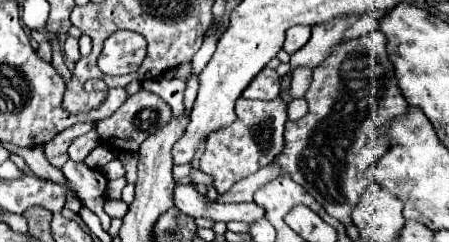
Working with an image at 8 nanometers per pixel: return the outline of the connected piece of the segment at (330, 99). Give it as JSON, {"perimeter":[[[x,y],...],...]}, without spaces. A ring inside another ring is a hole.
{"perimeter":[[[371,31],[335,47],[335,51],[313,69],[313,81],[305,93],[309,111],[297,121],[287,121],[287,145],[275,165],[267,165],[251,177],[241,179],[231,187],[231,191],[219,195],[219,201],[253,201],[255,191],[279,175],[281,169],[289,173],[293,181],[303,185],[331,217],[351,225],[351,211],[371,183],[371,179],[367,179],[367,169],[387,151],[383,127],[407,109],[407,101],[397,87],[395,71],[387,57],[385,43],[387,41],[381,31]]]}

